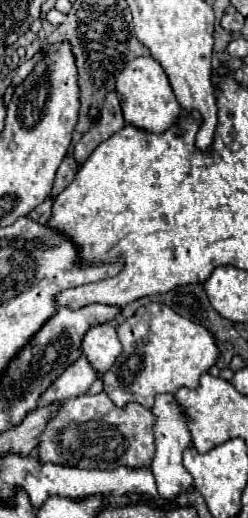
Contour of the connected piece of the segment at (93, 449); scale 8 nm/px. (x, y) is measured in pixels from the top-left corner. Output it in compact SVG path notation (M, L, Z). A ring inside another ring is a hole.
M79 395L61 403L57 417L53 417L39 439L39 459L81 467L81 469L113 469L119 465L127 467L149 467L155 445L153 445L153 413L137 403L129 403L125 409L113 405L105 395Z

